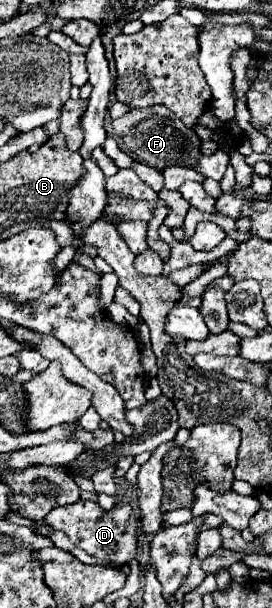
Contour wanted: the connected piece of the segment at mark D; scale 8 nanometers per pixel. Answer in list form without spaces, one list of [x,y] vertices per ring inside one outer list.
[[[83,501],[67,506],[57,506],[45,515],[45,523],[63,531],[75,547],[81,547],[89,555],[109,561],[113,565],[127,565],[137,557],[137,537],[141,531],[141,513],[133,505],[115,505],[111,511],[103,511],[95,501]]]

